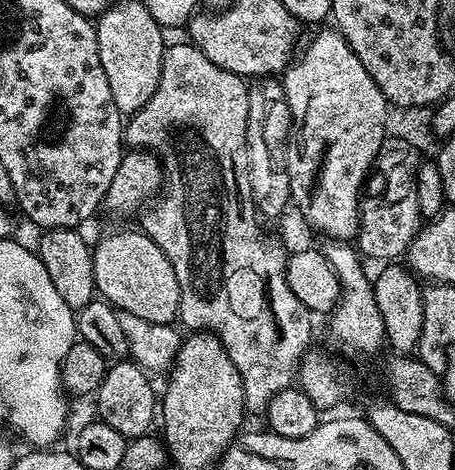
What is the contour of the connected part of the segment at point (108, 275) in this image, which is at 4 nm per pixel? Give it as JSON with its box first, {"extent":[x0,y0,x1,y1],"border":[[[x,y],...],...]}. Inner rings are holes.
{"extent":[92,230,180,324],"border":[[[135,230],[116,231],[92,247],[94,281],[99,298],[112,304],[117,311],[134,313],[134,317],[142,317],[142,321],[175,324],[180,314],[180,290],[178,276],[174,274],[174,265],[170,265],[170,257],[162,253],[162,249],[149,235],[144,234],[143,230]]]}

